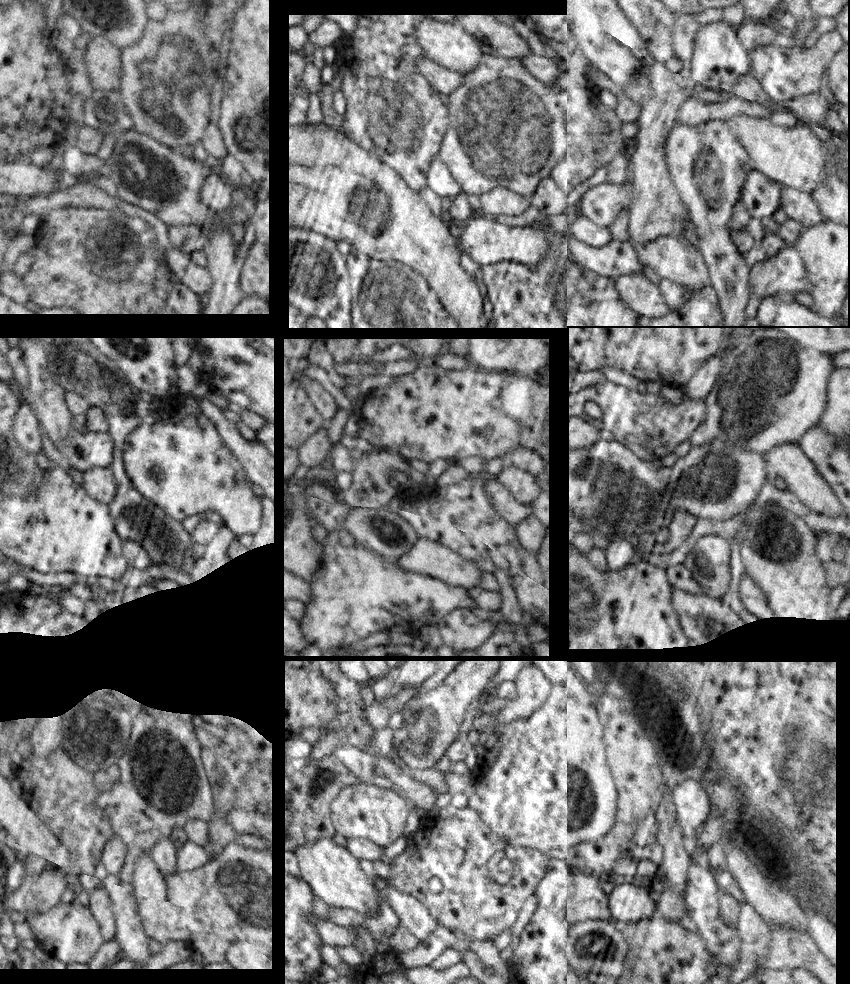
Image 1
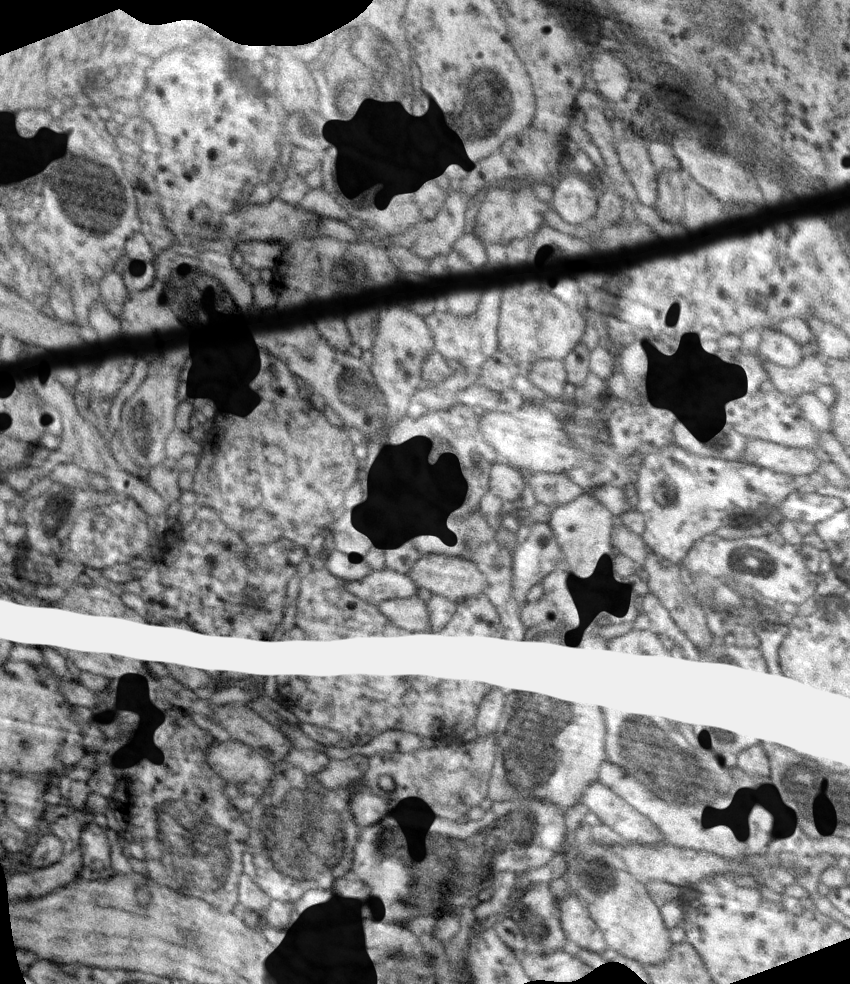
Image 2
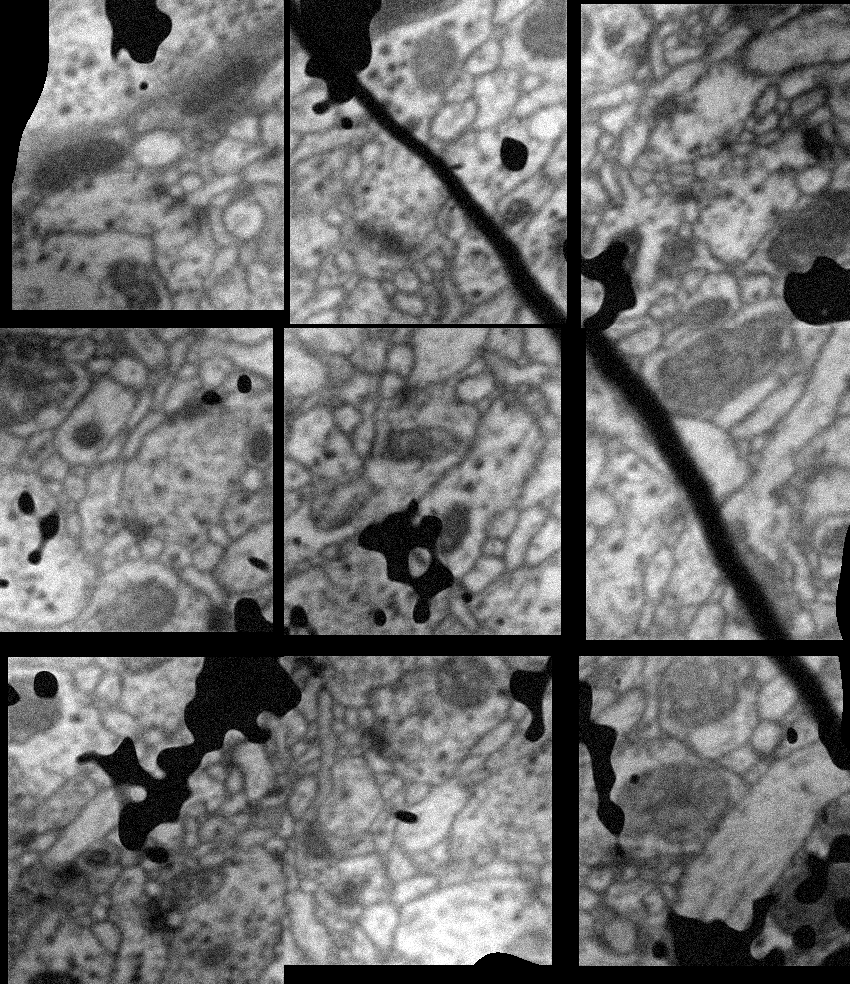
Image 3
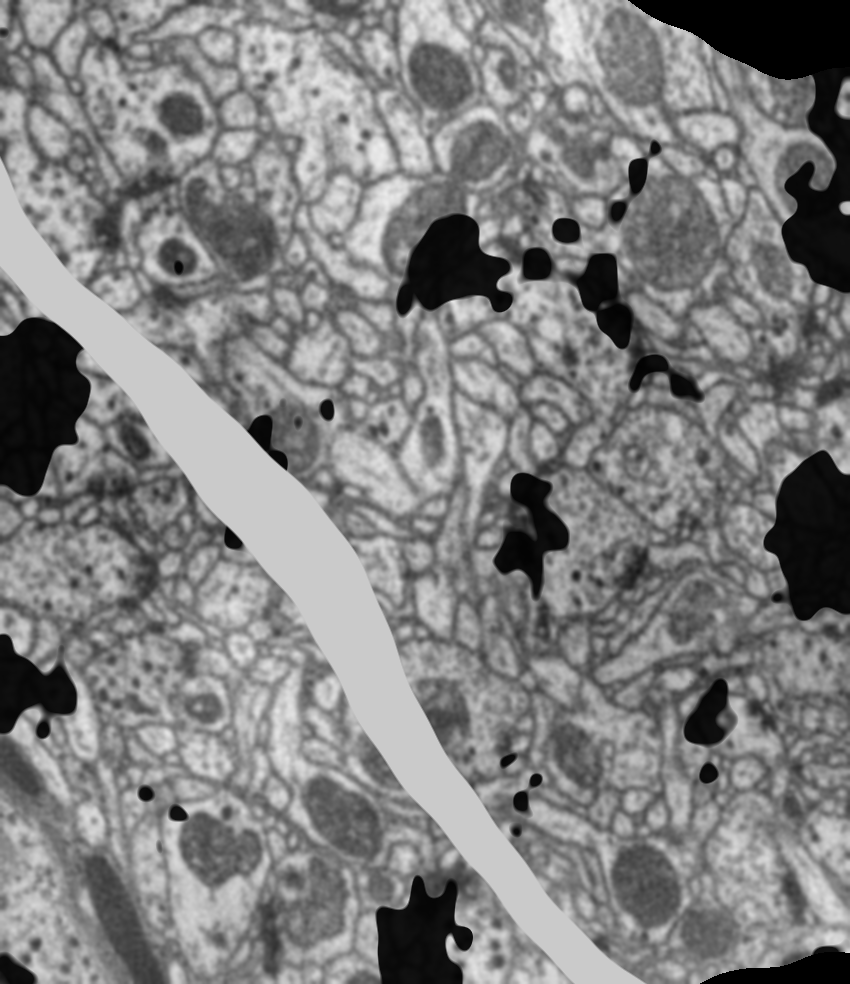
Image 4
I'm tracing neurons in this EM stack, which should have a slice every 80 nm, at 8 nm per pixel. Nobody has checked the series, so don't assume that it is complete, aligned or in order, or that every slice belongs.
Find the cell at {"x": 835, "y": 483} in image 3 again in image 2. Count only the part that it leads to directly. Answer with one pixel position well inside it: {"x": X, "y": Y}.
{"x": 581, "y": 929}

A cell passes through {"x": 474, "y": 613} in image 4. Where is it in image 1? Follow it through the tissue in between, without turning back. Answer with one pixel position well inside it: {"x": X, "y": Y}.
{"x": 684, "y": 32}

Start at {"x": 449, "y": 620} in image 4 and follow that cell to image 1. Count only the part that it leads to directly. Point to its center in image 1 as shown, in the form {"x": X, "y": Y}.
{"x": 719, "y": 58}

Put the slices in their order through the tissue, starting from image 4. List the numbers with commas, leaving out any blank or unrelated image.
4, 1, 2, 3

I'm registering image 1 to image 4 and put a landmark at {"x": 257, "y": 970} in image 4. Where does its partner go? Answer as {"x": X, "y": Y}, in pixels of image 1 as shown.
{"x": 214, "y": 6}

